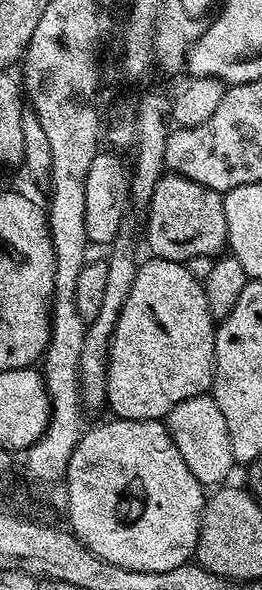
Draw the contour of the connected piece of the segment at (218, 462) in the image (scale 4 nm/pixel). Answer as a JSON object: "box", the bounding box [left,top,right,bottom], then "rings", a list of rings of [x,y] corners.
{"box":[165,394,235,486],"rings":[[[204,394],[185,399],[165,417],[165,423],[174,444],[181,453],[181,458],[185,461],[185,466],[189,467],[200,484],[217,486],[226,481],[224,479],[232,469],[234,470],[235,463],[232,458],[232,446],[229,443],[226,421],[213,396]]]}

